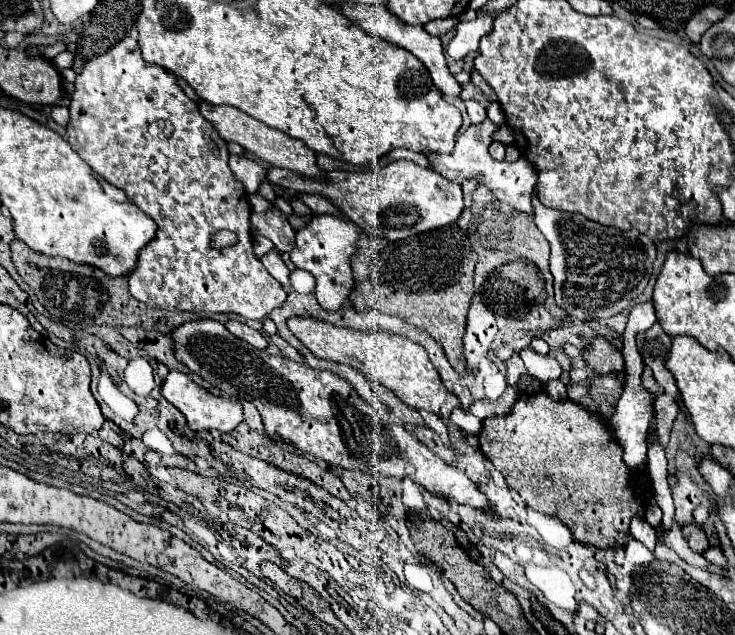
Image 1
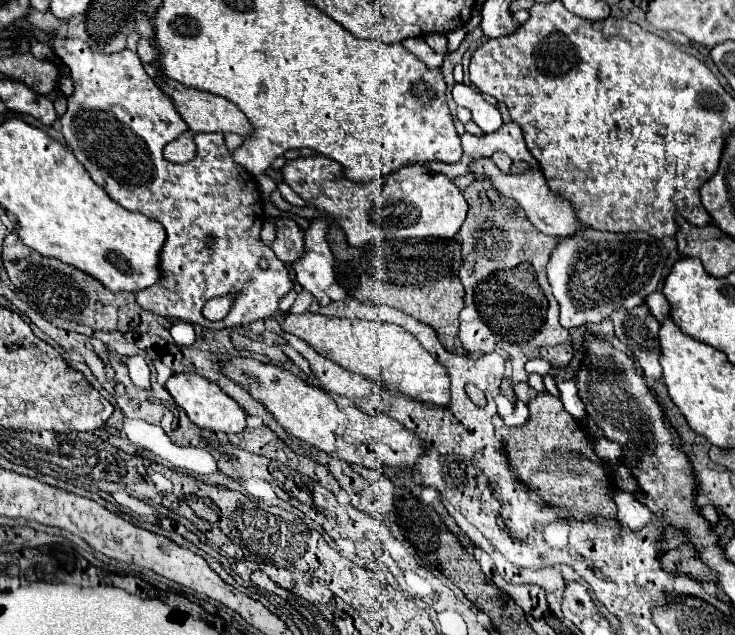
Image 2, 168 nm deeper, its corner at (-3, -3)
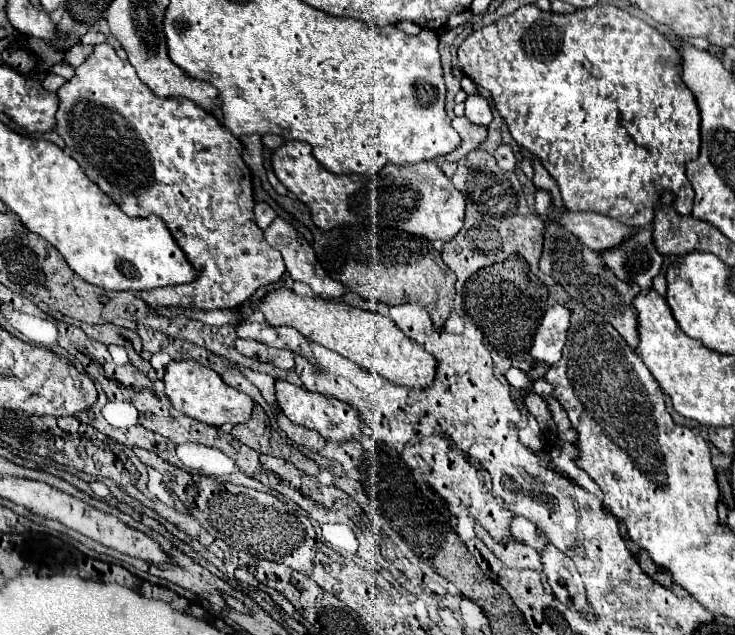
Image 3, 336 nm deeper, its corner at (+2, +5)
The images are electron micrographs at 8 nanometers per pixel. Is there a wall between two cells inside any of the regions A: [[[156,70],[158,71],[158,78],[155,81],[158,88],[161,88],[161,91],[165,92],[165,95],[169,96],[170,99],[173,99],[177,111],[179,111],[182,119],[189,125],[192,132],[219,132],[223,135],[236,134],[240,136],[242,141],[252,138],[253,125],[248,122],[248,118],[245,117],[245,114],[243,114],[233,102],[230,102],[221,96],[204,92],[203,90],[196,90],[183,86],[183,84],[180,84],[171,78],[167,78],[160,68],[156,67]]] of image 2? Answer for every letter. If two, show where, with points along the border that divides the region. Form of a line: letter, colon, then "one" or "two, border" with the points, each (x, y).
A: one

